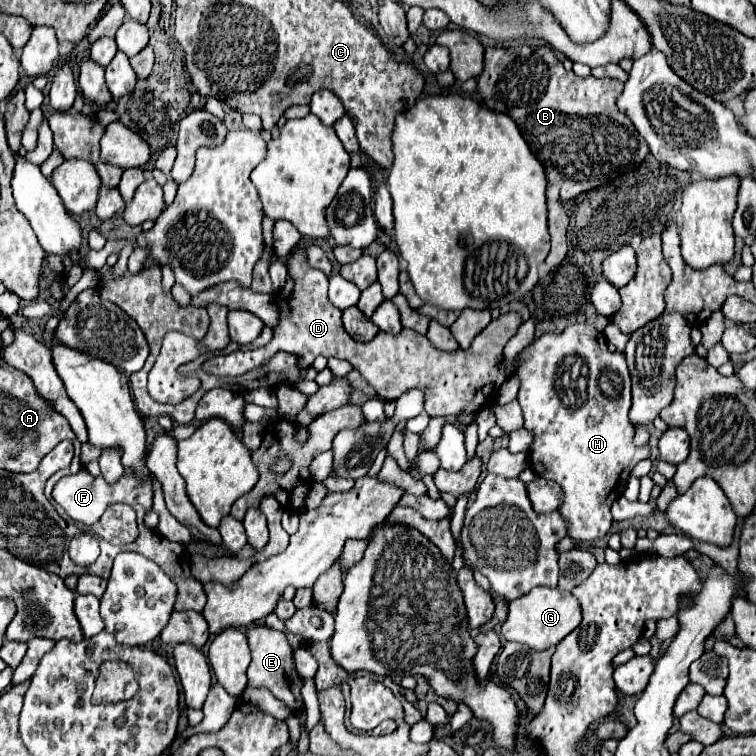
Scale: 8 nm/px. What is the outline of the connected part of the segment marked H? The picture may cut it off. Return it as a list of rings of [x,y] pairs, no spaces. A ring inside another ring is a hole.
[[[572,324],[562,334],[542,334],[536,338],[530,346],[526,346],[518,354],[518,368],[514,372],[520,378],[520,390],[518,390],[518,402],[524,412],[524,426],[532,428],[534,432],[534,444],[530,448],[530,466],[534,472],[546,480],[554,480],[564,490],[564,504],[560,506],[560,512],[570,522],[570,536],[576,540],[600,540],[608,534],[612,526],[612,514],[610,506],[614,500],[618,500],[624,492],[624,486],[628,482],[628,476],[632,468],[650,456],[650,448],[642,446],[636,448],[634,438],[634,426],[628,420],[630,410],[630,374],[626,366],[626,358],[622,352],[610,352],[604,334],[596,330],[592,324]],[[566,354],[580,354],[584,362],[588,364],[588,400],[578,410],[570,410],[562,406],[562,402],[556,396],[554,390],[554,372],[556,366],[566,358]]]

